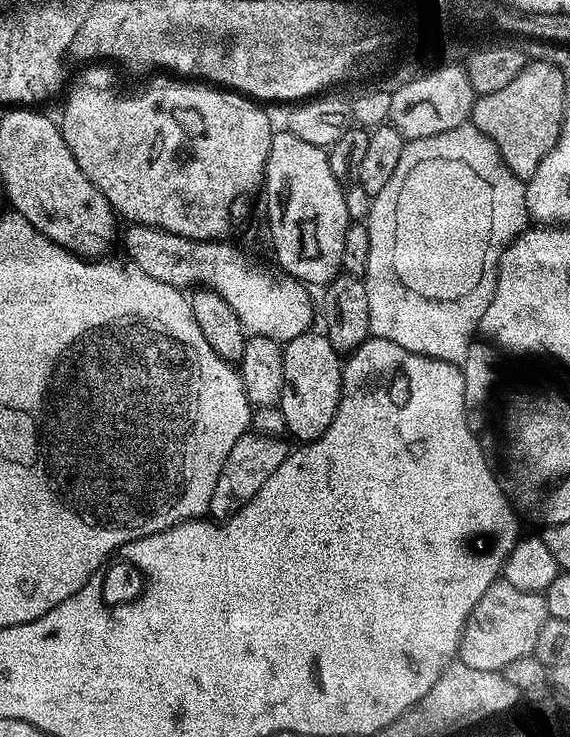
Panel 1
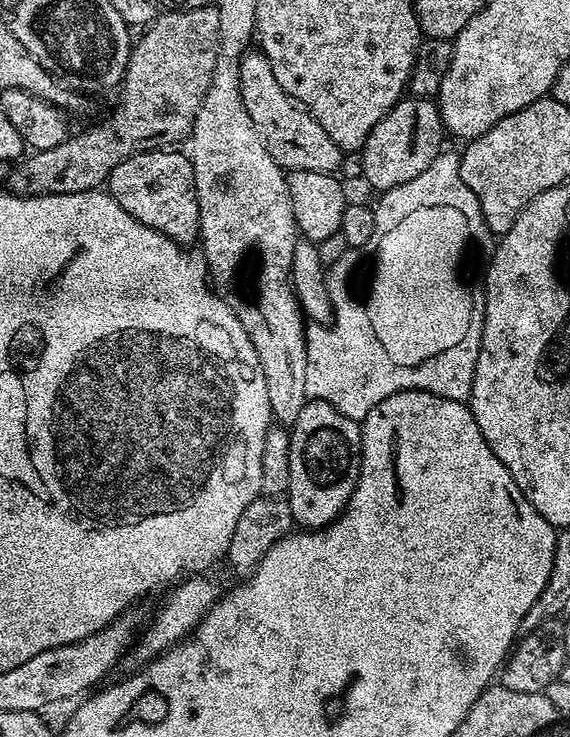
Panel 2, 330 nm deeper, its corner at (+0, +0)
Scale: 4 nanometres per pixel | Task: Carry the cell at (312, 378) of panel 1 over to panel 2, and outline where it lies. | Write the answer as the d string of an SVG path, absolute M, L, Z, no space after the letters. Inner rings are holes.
M319 398L309 399L302 408L298 420L290 427L290 482L286 499L292 511L293 521L301 529L327 528L343 512L352 491L356 488L360 473L360 424L346 418L334 406Z

